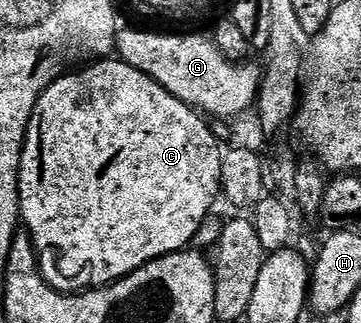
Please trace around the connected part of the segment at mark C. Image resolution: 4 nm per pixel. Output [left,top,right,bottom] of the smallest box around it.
[20,60,221,294]

